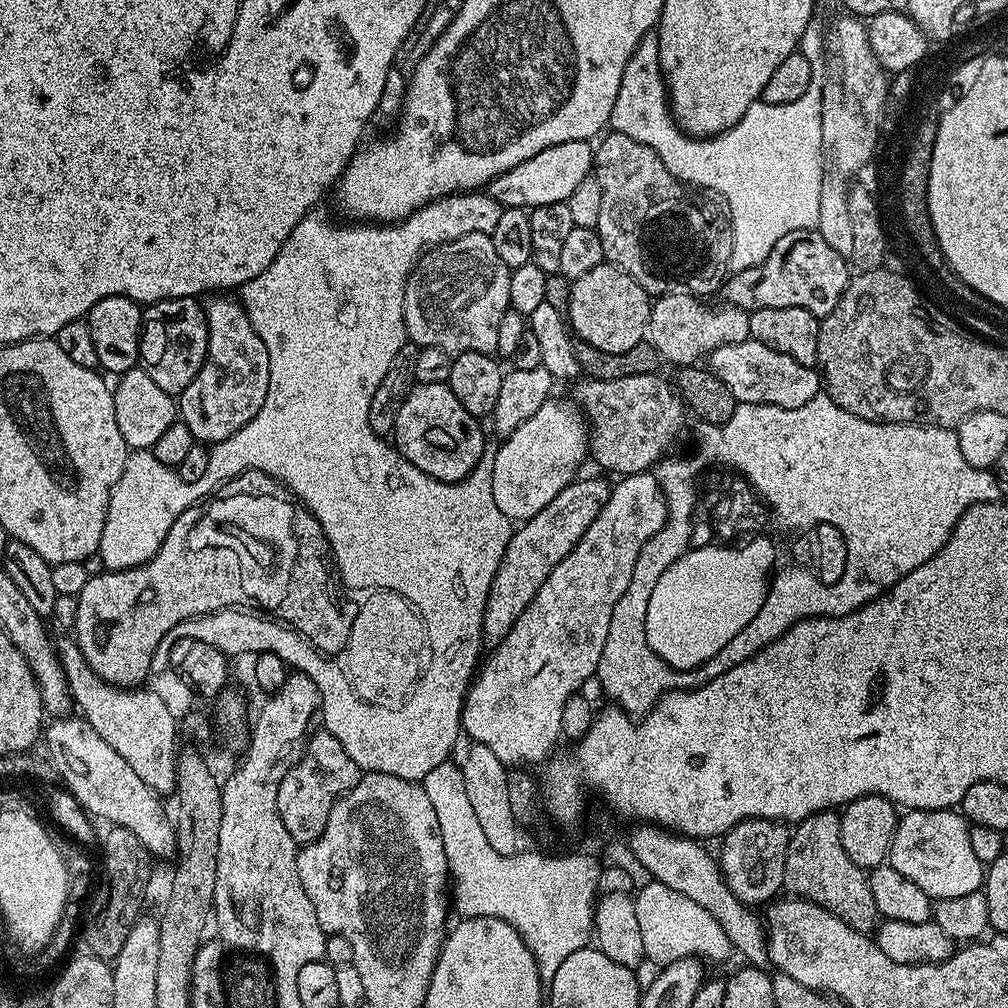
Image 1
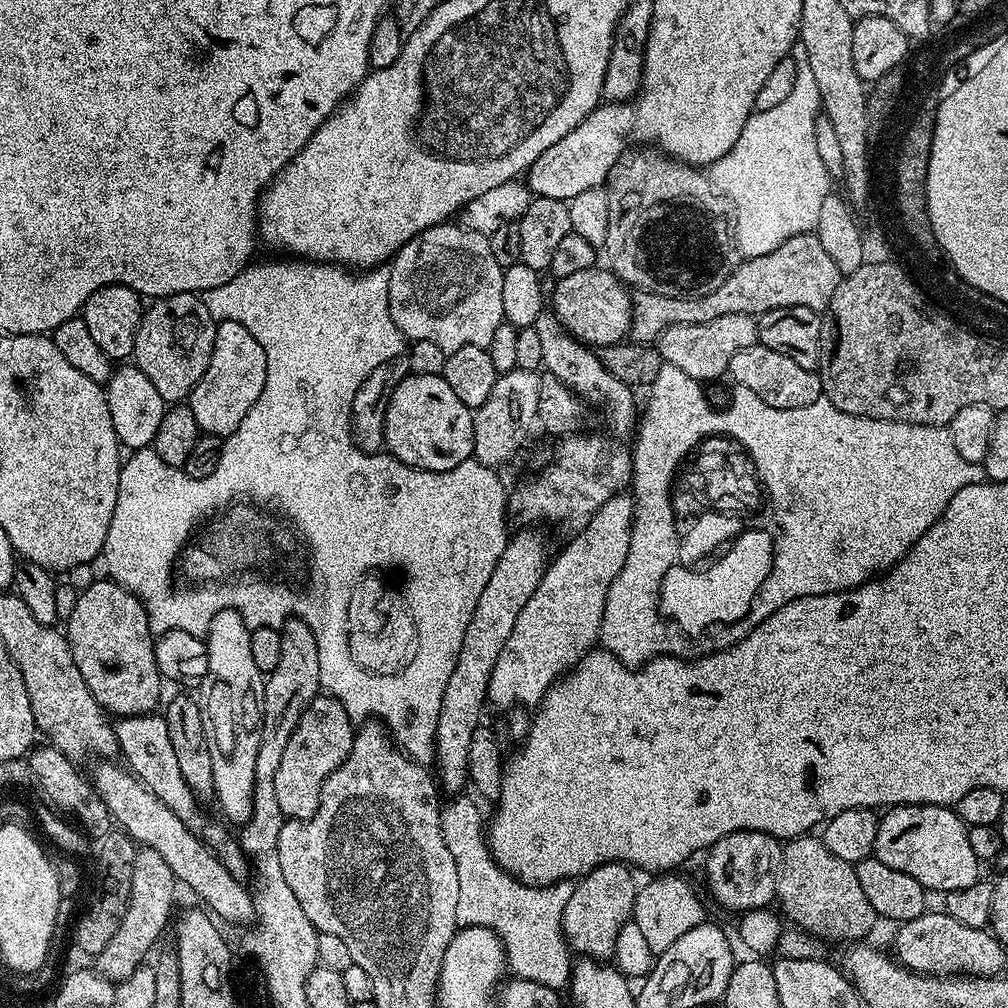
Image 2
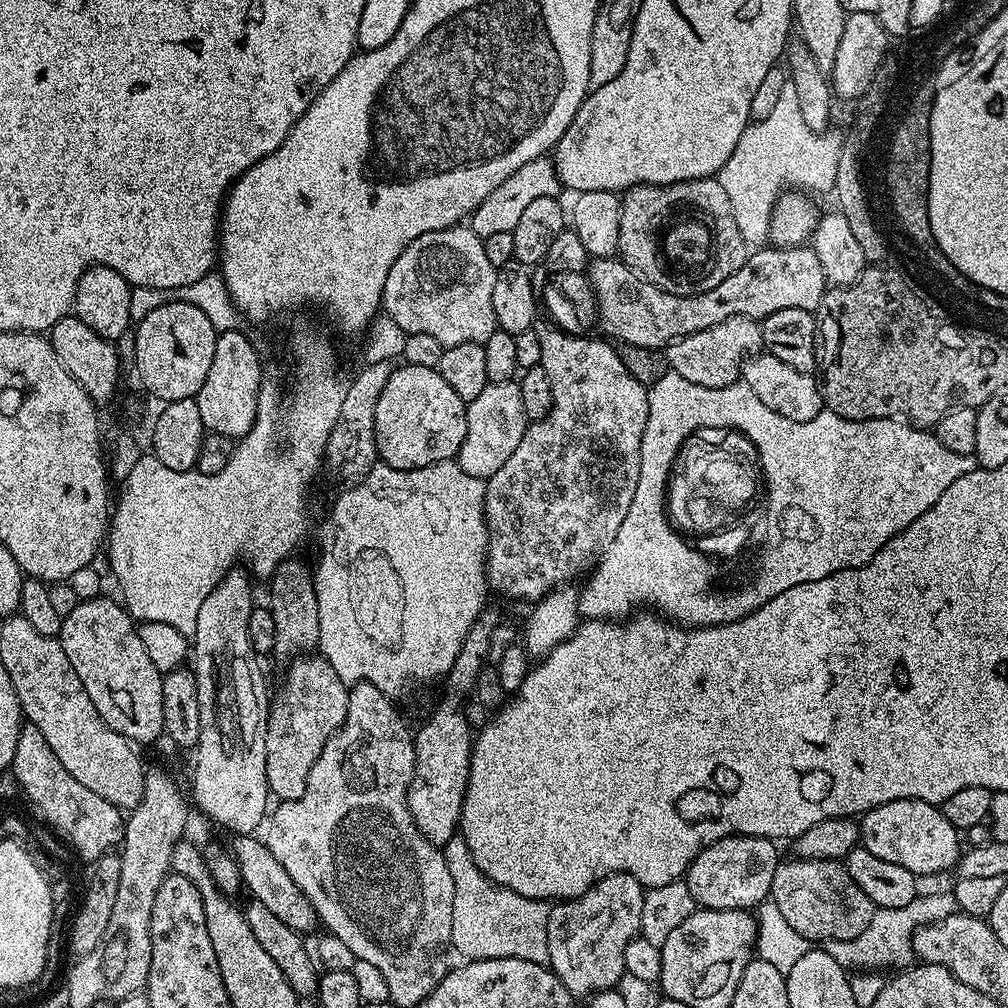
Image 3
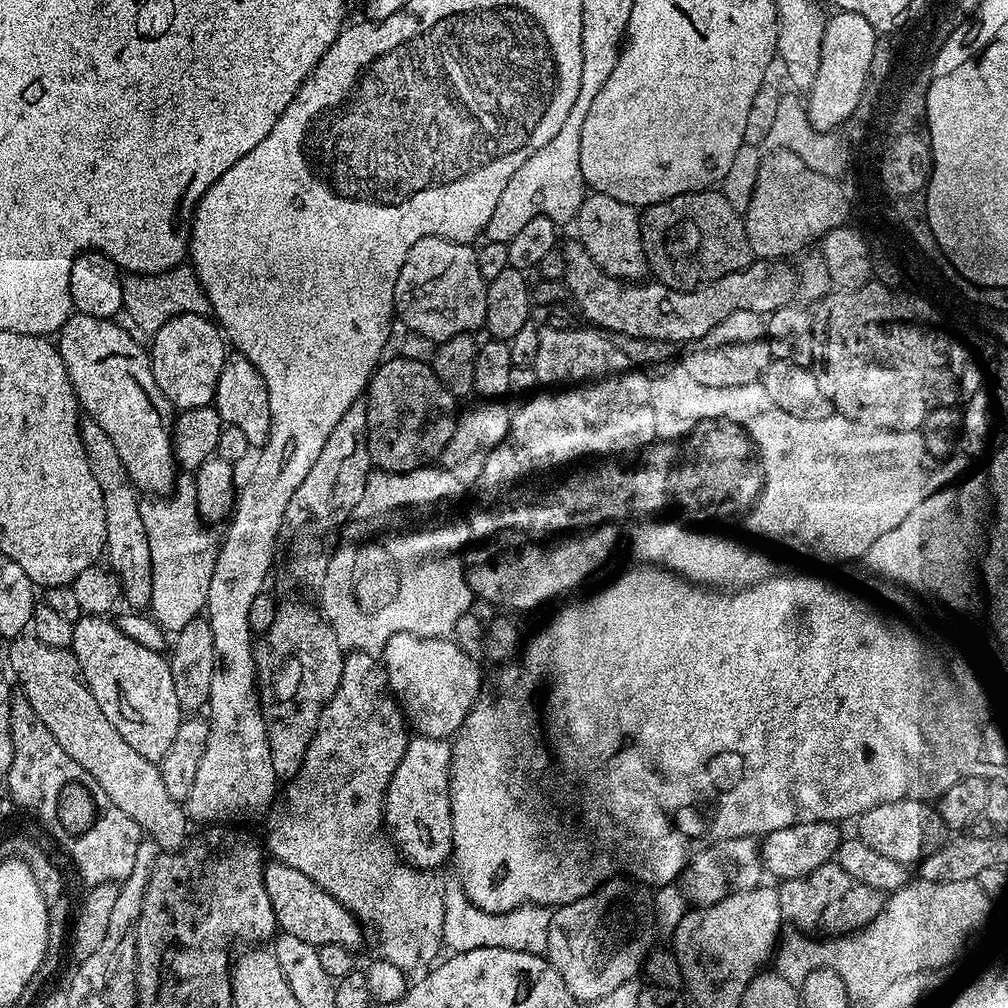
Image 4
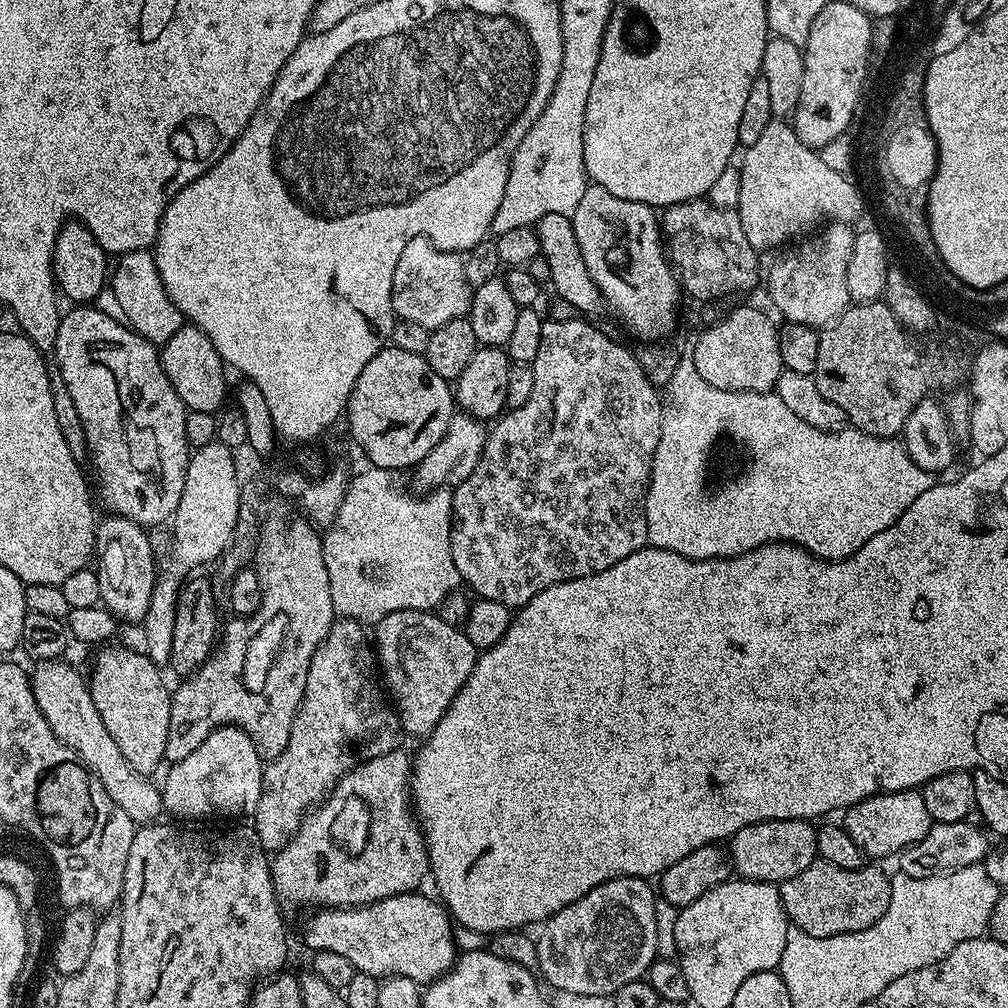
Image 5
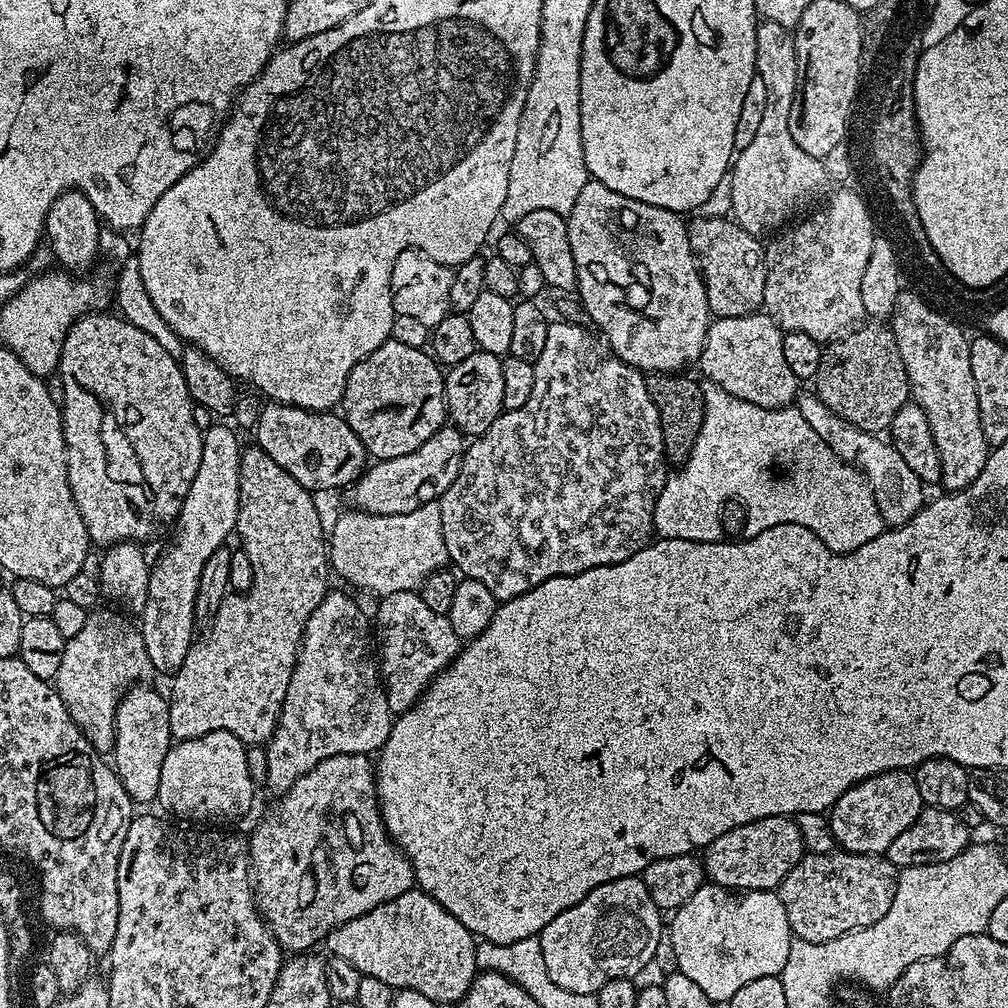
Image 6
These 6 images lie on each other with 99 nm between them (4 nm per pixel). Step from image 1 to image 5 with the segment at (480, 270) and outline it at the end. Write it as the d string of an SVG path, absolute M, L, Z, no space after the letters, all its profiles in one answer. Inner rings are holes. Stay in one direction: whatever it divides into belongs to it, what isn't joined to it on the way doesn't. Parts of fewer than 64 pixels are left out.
M426 236L410 238L402 254L398 254L398 266L394 266L394 282L392 283L392 310L399 319L406 322L418 322L418 326L428 329L446 326L446 322L467 317L468 308L472 304L473 289L468 285L464 256L459 252L443 252L436 248Z

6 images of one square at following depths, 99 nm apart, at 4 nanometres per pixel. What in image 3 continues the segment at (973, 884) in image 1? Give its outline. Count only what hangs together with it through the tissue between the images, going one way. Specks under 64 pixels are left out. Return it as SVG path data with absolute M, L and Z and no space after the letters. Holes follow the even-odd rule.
M921 800L886 802L882 806L863 813L859 826L860 844L863 848L870 850L870 854L883 858L885 862L894 862L898 866L906 866L906 870L910 870L917 878L936 876L939 872L946 871L947 868L955 869L962 855L962 847L960 848L960 840L962 844L961 833L954 826L950 826L950 822L946 822L943 811L930 802L922 802Z

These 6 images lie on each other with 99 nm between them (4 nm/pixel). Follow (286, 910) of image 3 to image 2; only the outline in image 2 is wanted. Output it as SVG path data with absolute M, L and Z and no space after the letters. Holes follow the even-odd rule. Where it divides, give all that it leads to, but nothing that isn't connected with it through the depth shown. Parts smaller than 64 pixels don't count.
M156 715L121 717L115 723L116 741L120 746L119 755L124 756L123 763L144 787L152 791L154 798L158 798L158 802L166 806L166 810L174 810L174 814L178 814L178 822L182 822L182 826L186 826L195 836L199 836L215 852L222 866L230 870L234 879L247 881L248 872L250 876L250 861L245 856L244 849L240 847L239 839L233 833L231 836L219 819L208 820L204 824L204 812L200 809L203 808L201 801L197 800L194 790L186 786L186 778L182 778L182 770L178 767L166 719Z

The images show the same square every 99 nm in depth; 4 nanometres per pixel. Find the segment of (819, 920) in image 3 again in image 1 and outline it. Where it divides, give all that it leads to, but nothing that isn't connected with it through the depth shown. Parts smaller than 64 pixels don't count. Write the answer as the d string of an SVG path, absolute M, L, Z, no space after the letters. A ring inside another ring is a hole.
M825 810L799 821L788 837L784 888L793 897L809 900L830 910L842 922L865 934L877 927L878 917L874 898L870 894L865 869L850 862L850 854L842 847L840 817L835 811Z

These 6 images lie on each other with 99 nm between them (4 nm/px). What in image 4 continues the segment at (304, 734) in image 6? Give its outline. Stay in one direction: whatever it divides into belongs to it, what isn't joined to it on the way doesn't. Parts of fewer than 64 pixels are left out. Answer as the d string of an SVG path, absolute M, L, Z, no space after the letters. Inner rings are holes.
M349 651L344 657L338 686L320 711L320 722L304 752L300 768L287 781L288 789L285 792L283 789L271 805L272 817L268 820L268 848L276 855L273 857L279 863L294 866L294 870L302 870L306 878L318 882L322 890L352 911L361 925L372 931L376 948L380 951L377 952L379 959L394 962L394 966L406 974L412 974L415 968L431 965L441 955L439 952L444 948L444 894L439 883L432 884L427 871L413 868L395 851L368 852L368 844L375 842L380 828L382 832L384 789L409 739L404 714L388 686L381 661L370 652Z

